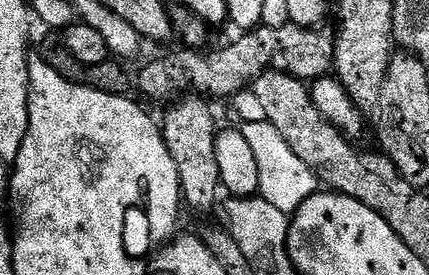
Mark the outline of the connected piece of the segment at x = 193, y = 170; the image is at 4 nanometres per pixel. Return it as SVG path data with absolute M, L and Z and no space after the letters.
M183 97L179 100L179 105L161 119L163 140L177 165L182 202L186 206L188 203L195 211L211 211L215 207L215 198L221 194L216 158L215 115L211 112L211 103L206 98Z

